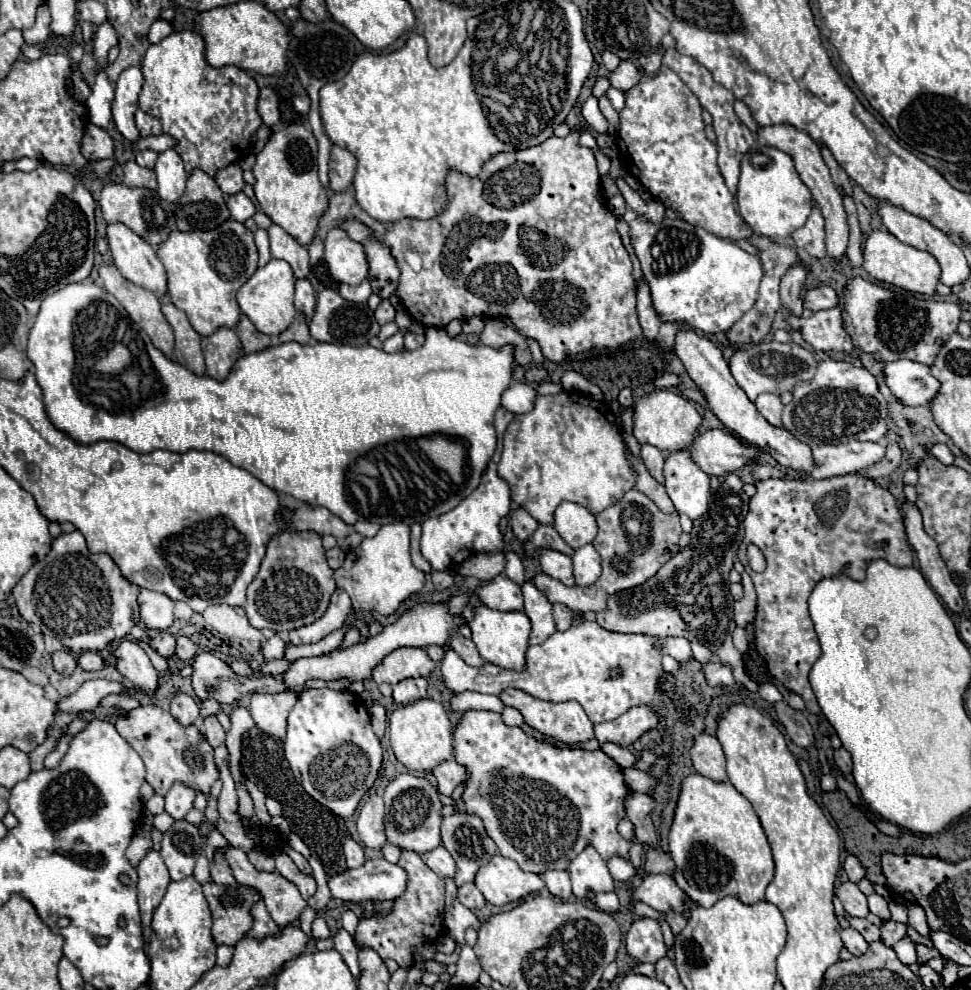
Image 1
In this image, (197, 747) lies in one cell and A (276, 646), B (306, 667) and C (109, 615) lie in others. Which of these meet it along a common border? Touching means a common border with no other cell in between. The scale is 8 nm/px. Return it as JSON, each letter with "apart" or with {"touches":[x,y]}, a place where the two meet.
{"A":"apart","B":"apart","C":"apart"}

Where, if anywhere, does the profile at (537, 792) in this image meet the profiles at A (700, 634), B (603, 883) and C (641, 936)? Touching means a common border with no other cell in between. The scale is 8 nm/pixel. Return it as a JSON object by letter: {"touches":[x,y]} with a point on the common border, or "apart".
{"A":"apart","B":{"touches":[584,849]},"C":"apart"}

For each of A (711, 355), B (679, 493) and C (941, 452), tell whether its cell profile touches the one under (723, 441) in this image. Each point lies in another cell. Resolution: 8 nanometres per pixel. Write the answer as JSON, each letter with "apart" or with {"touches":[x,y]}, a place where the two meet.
{"A":{"touches":[754,446]},"B":{"touches":[696,464]},"C":"apart"}

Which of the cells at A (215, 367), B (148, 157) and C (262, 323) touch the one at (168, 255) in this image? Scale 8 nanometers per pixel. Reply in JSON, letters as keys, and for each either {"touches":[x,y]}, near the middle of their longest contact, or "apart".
{"A":{"touches":[219,329]},"B":"apart","C":{"touches":[240,287]}}

